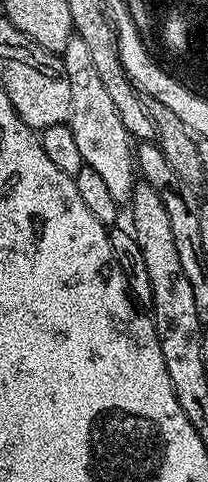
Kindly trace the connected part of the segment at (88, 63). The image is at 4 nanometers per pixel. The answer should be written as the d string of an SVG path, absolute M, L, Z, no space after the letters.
M74 34L68 45L64 45L60 58L64 65L64 73L68 73L68 86L72 92L72 109L68 122L72 129L72 137L76 137L76 145L80 148L83 164L96 169L96 174L112 192L112 201L119 205L129 204L134 197L136 182L136 155L132 150L132 136L124 129L120 113L116 113L116 104L92 62L88 44L80 41L80 37Z

